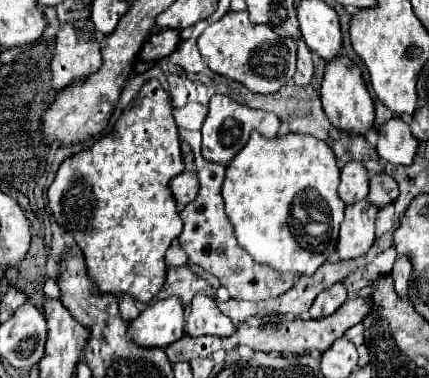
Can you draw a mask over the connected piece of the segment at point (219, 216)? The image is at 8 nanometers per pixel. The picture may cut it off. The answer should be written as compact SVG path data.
M180 129L180 139L186 141L194 151L194 161L198 167L198 179L200 179L200 191L194 201L180 207L180 217L184 221L184 229L178 237L180 247L188 255L188 259L194 265L200 265L230 291L232 299L244 299L244 301L264 301L268 297L280 297L294 285L294 275L290 273L278 273L276 269L270 269L266 265L256 263L236 241L234 227L224 211L224 199L222 199L222 183L224 183L224 165L214 165L212 161L206 161L200 155L200 133Z

